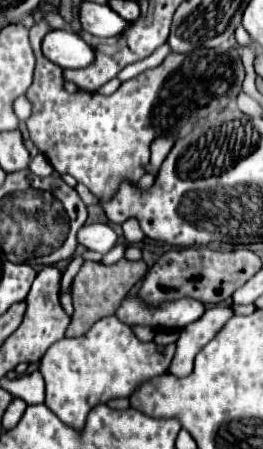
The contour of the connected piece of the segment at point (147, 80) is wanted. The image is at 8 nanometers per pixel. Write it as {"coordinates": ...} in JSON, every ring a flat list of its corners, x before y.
{"coordinates":[[41,19,31,27,29,35,31,47,37,57,35,79,27,91,27,97,33,103,33,115,29,117,29,135,31,141,49,159,49,163,59,175,67,173,75,177,77,183,83,183,97,197,99,203,109,201,125,179,137,183,143,177,145,167,149,163,149,147,157,137,179,139,199,123,203,113,223,111,233,99,237,99,237,95,241,93,241,83,245,79,243,61,237,49,221,45,215,49,195,49,191,53,169,53,159,67,149,69,139,77,121,83,113,95,89,93,83,89,69,93,65,89,63,69,51,63,41,51,41,41,49,31,51,25,45,19]]}

